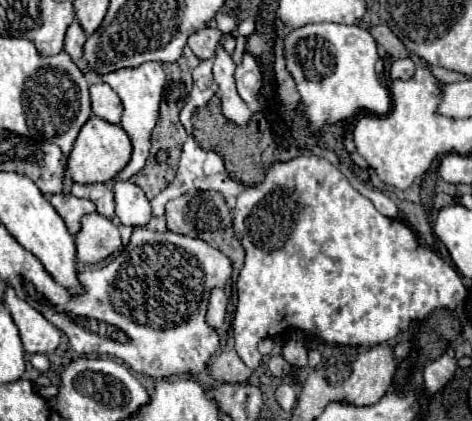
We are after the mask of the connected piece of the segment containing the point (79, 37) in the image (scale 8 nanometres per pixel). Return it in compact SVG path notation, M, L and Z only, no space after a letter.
M74 21L68 31L66 31L66 39L64 39L64 51L78 61L82 57L82 47L86 43L86 33L82 31L82 27L78 27L78 21Z

